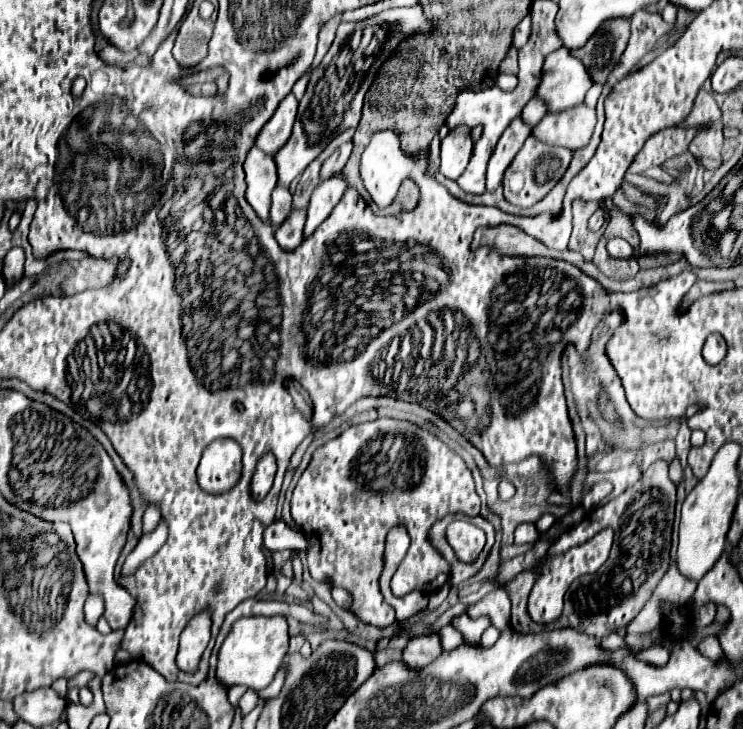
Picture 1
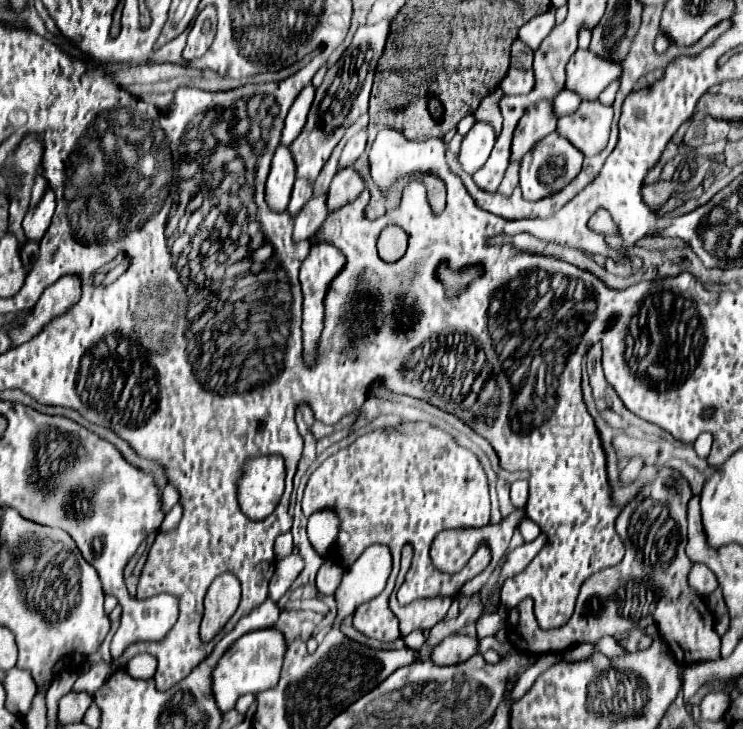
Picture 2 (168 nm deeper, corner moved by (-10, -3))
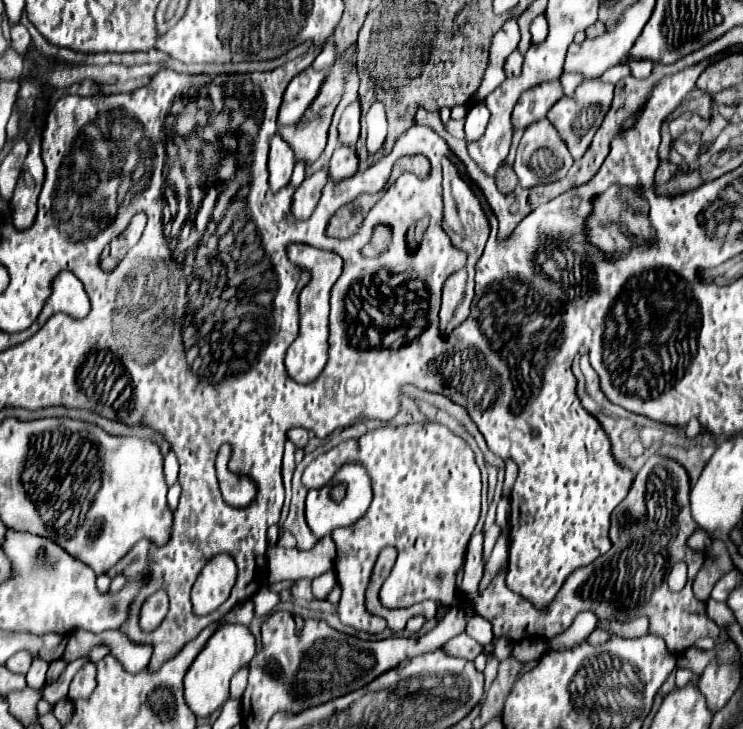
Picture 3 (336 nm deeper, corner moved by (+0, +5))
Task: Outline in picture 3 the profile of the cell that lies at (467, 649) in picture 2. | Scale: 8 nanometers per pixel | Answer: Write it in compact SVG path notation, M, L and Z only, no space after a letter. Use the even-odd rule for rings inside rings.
M458 634L452 640L448 640L442 650L448 656L456 656L456 658L466 658L466 660L474 660L480 652L482 652L482 644L476 644L476 640L472 640L468 634Z

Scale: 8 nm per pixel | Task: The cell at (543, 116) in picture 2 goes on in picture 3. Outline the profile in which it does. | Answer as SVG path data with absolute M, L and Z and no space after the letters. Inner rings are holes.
M548 82L548 84L540 84L536 88L526 90L520 96L520 100L516 102L516 106L514 106L514 112L512 112L512 128L514 130L522 130L528 124L546 118L548 110L560 98L562 98L560 82Z

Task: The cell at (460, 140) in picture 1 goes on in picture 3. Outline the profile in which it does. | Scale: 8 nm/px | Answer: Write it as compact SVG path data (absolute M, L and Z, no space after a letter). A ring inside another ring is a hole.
M476 102L476 104L468 110L466 126L464 126L464 132L466 132L466 144L476 142L476 140L484 134L486 124L488 124L488 118L490 118L490 112L488 112L488 108L486 108L484 102Z

